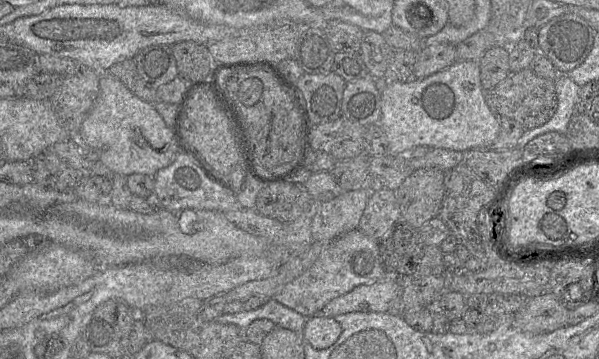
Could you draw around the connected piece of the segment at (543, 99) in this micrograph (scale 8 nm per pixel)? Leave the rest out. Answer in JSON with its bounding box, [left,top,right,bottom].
[486,68,557,150]

